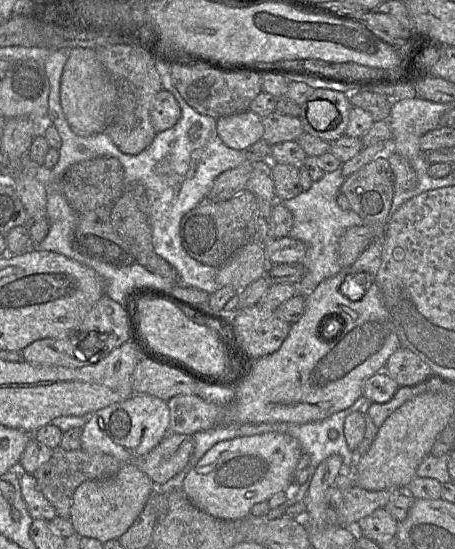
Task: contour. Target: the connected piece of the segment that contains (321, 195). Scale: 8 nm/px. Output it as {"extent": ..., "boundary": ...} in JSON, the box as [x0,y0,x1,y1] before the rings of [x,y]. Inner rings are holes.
{"extent":[282,168,365,295],"boundary":[[[341,168],[334,172],[324,173],[323,177],[314,182],[308,191],[303,191],[301,194],[290,200],[282,201],[284,206],[293,215],[293,226],[288,237],[302,241],[306,245],[306,255],[303,259],[303,266],[305,268],[305,275],[297,286],[296,295],[309,295],[322,281],[332,277],[342,270],[339,258],[339,241],[345,231],[352,226],[365,225],[361,217],[352,209],[342,210],[337,203],[337,196],[340,193],[341,186],[346,177],[342,175]]]}

